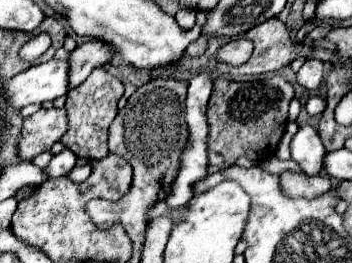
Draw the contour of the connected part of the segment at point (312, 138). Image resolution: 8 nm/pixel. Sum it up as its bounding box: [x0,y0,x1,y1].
[291,125,327,175]

